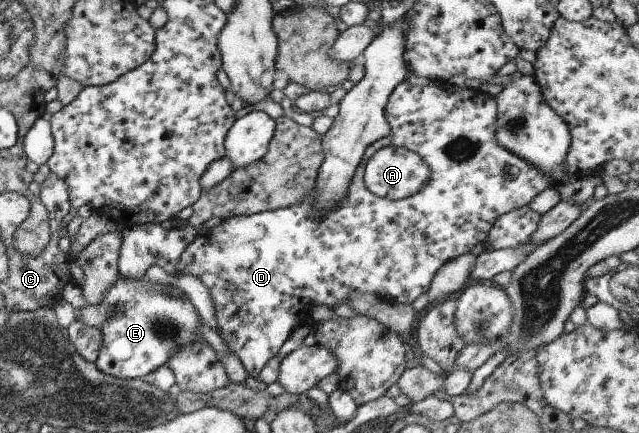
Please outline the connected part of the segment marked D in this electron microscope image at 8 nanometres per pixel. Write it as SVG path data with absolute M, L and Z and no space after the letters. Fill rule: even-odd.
M406 81L400 82L394 86L389 93L386 105L384 106L384 117L388 122L390 131L386 137L371 143L364 152L360 163L356 166L352 176L346 197L339 206L326 216L316 214L313 211L313 191L297 206L274 210L273 212L260 212L250 214L249 216L232 216L222 220L217 226L210 228L196 235L195 238L183 249L183 253L177 259L175 273L178 277L181 273L190 273L198 277L202 285L206 287L208 295L214 306L214 319L216 319L218 331L221 331L221 339L225 342L233 355L238 357L242 367L244 367L249 377L256 377L260 369L266 365L268 359L276 355L278 349L295 327L295 323L304 322L304 317L314 305L326 305L332 309L341 303L347 303L347 297L352 290L374 294L381 301L392 301L398 303L412 303L418 295L426 292L429 288L434 272L445 262L454 259L462 254L468 254L471 247L482 244L485 241L486 233L490 226L496 221L498 216L503 213L516 209L520 206L526 206L531 199L540 193L546 187L551 185L551 179L547 178L542 172L539 172L535 165L529 164L520 156L514 155L510 150L504 149L495 138L495 119L497 116L497 107L494 97L482 92L479 89L446 89L446 87L437 86L416 86L409 85ZM394 146L397 148L406 148L417 153L430 168L428 183L414 195L401 200L392 200L372 195L363 184L363 171L365 163L370 156L380 148Z

